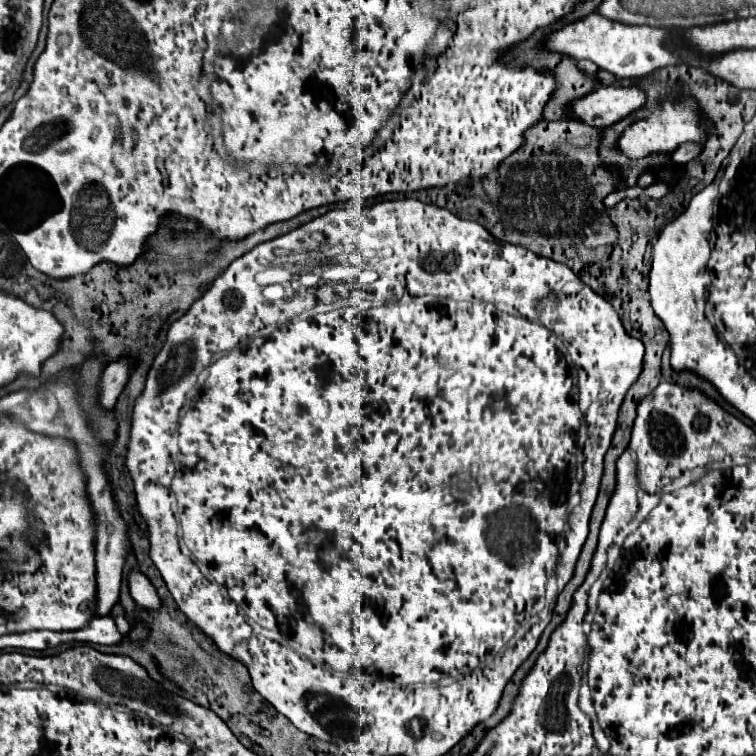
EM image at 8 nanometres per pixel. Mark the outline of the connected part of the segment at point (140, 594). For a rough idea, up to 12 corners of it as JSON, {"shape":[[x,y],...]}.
{"shape":[[140,570],[128,574],[128,590],[138,606],[160,608],[154,586]]}

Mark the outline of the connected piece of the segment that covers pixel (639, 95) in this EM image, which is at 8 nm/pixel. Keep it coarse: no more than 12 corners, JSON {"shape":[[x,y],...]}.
{"shape":[[600,86],[572,106],[590,126],[612,126],[646,106],[638,86]]}

